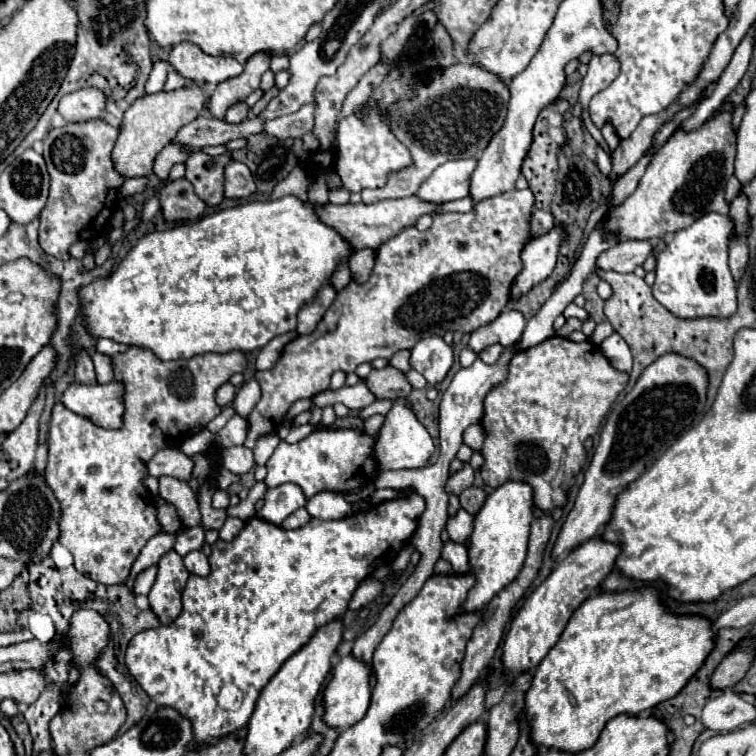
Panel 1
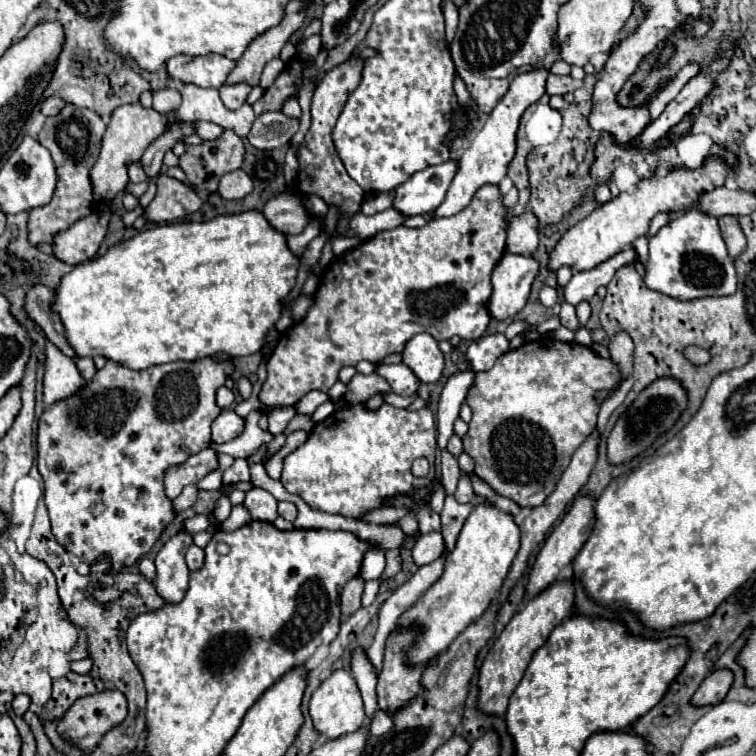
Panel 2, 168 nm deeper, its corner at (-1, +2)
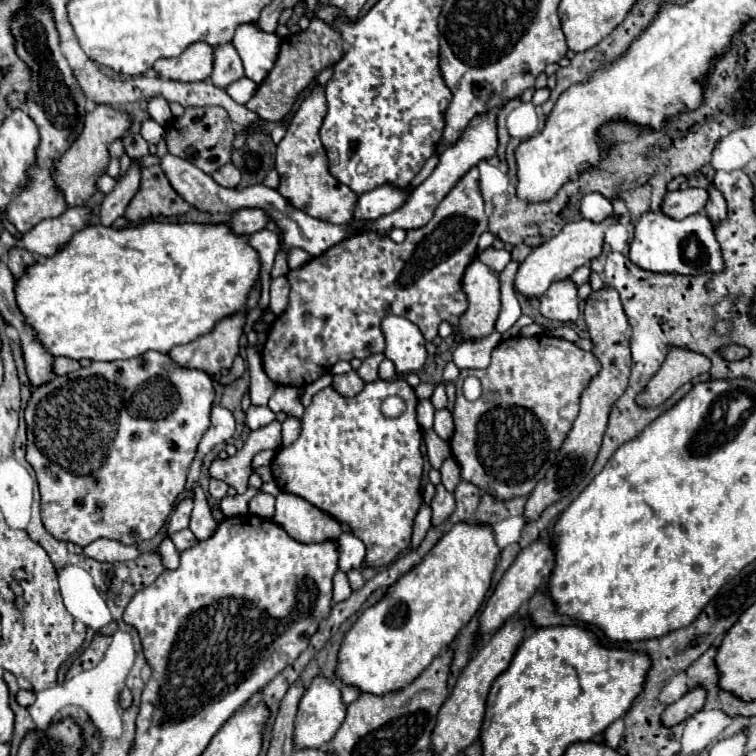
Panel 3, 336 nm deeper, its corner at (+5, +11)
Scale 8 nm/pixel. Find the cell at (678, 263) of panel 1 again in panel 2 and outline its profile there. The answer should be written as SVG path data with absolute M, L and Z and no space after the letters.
M692 209L664 225L656 235L648 237L648 263L644 283L654 291L682 301L696 297L732 295L736 291L736 271L720 235L718 217L710 217Z

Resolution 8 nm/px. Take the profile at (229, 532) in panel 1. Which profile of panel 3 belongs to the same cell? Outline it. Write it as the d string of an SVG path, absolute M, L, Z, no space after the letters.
M248 488L245 493L235 496L226 496L220 502L220 510L226 517L236 517L248 513L248 503L258 490Z

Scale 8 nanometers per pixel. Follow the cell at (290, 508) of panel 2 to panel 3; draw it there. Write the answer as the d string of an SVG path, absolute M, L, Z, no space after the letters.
M280 492L276 496L274 522L300 542L332 540L342 534L340 524L330 514L320 512L316 506L290 492Z

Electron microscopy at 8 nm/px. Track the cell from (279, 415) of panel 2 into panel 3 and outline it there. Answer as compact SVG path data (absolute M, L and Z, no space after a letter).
M250 406L248 414L246 414L246 426L250 430L256 430L256 428L270 424L274 418L276 418L276 414L268 406Z

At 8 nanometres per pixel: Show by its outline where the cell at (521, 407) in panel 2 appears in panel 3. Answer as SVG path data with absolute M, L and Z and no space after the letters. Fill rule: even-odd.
M546 334L532 338L508 338L494 348L492 362L486 370L460 370L460 376L456 380L456 404L452 412L456 430L450 440L450 448L456 462L460 462L462 478L498 500L528 496L544 478L546 470L554 464L556 454L578 416L580 394L588 380L592 380L598 372L600 362L592 352L584 352L574 342ZM470 374L480 378L482 382L482 396L474 402L466 400L462 394L462 382Z

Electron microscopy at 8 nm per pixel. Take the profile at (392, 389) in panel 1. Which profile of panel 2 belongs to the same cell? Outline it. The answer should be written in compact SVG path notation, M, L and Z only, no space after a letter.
M356 373L346 387L348 389L346 389L344 399L348 403L366 403L372 395L376 395L376 393L388 393L390 391L390 385L378 373L370 373L370 375Z

